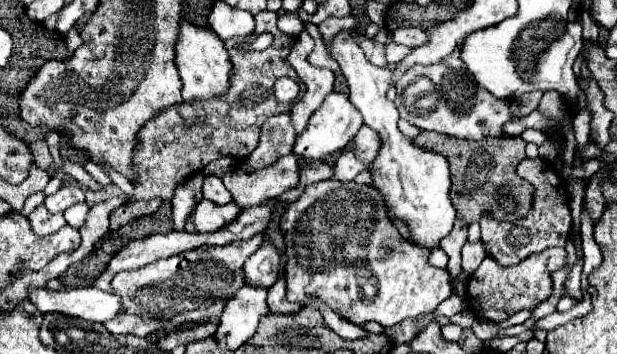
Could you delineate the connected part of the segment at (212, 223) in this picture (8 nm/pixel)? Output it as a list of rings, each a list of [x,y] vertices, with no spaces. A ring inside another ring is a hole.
[[[201,200],[193,212],[193,224],[195,224],[197,232],[199,230],[215,232],[215,230],[231,224],[239,216],[239,212],[241,212],[241,208],[237,206],[237,202],[217,208],[217,204],[209,204],[207,200]]]

